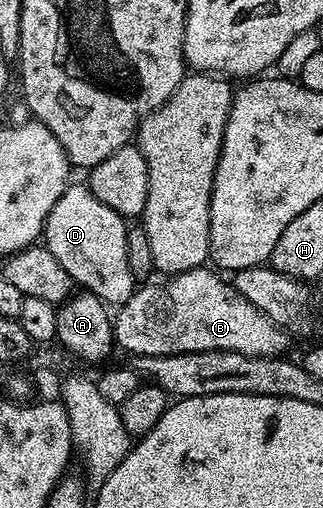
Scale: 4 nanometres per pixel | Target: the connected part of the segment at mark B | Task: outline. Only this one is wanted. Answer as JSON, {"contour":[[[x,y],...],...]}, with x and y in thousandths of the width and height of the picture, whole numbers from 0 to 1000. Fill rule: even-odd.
{"contour":[[[644,526],[548,537],[495,549],[486,561],[446,557],[353,624],[353,671],[427,703],[514,703],[613,691],[737,691],[737,699],[876,703],[895,691],[898,657],[854,640],[706,561],[678,535]]]}

